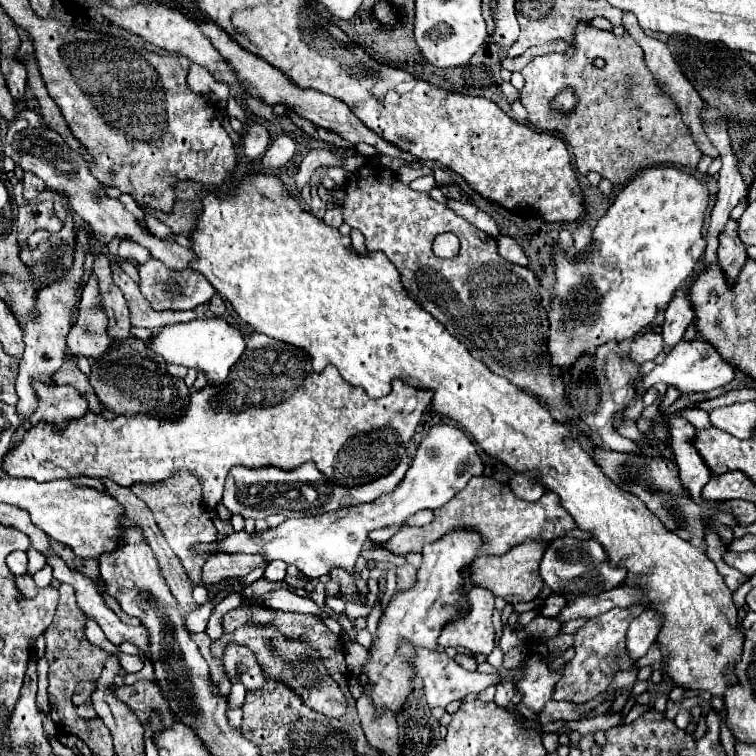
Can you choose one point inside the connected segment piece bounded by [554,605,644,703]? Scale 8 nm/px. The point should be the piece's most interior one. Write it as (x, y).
(600, 645)

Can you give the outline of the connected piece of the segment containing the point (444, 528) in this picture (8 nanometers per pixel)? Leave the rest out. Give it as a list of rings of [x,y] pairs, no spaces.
[[[472,477],[472,481],[468,481],[468,485],[456,493],[456,497],[448,503],[444,503],[442,507],[434,509],[434,521],[426,527],[402,527],[388,543],[384,543],[384,549],[396,553],[396,555],[404,555],[404,553],[420,553],[422,547],[426,543],[432,543],[436,539],[440,539],[442,535],[446,535],[448,531],[452,531],[458,525],[468,525],[470,529],[478,531],[484,541],[488,543],[488,553],[490,555],[502,555],[508,553],[508,549],[512,549],[512,545],[522,543],[524,539],[542,539],[542,541],[552,541],[556,537],[564,537],[564,535],[580,535],[580,539],[588,539],[592,537],[592,533],[580,531],[578,525],[574,523],[572,515],[562,509],[558,497],[554,493],[544,493],[538,501],[524,501],[518,499],[516,495],[512,495],[512,489],[504,483],[498,483],[492,477]]]

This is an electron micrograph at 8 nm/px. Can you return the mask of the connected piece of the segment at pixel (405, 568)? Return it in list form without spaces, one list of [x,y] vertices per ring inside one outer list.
[[[402,565],[396,569],[398,579],[398,591],[406,591],[416,583],[416,569],[412,565]]]

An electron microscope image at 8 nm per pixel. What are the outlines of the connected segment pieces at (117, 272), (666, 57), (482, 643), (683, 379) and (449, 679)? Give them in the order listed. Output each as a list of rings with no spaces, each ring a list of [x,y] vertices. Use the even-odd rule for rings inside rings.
[[[114,261],[112,267],[112,279],[114,285],[120,287],[120,291],[124,293],[126,301],[128,301],[128,309],[130,309],[130,321],[134,327],[146,327],[146,329],[160,329],[164,325],[170,323],[184,323],[184,321],[192,321],[196,315],[194,311],[154,311],[148,301],[142,297],[138,285],[118,267],[118,263]]]
[[[624,13],[624,19],[622,19],[622,21],[624,21],[624,23],[622,23],[624,29],[626,29],[626,31],[632,35],[632,39],[642,47],[642,51],[644,51],[644,61],[646,61],[650,73],[654,75],[654,81],[656,81],[656,83],[662,87],[662,91],[664,91],[668,97],[672,97],[674,103],[678,105],[684,123],[686,123],[686,125],[690,127],[690,131],[692,131],[692,139],[694,139],[696,147],[698,147],[704,155],[716,159],[716,157],[718,157],[718,151],[716,151],[716,147],[708,141],[706,131],[704,131],[704,119],[700,117],[700,111],[702,111],[702,107],[704,107],[704,101],[700,99],[700,95],[696,93],[696,89],[692,89],[692,83],[682,75],[682,71],[680,71],[680,67],[676,65],[676,61],[674,61],[672,53],[668,51],[666,43],[648,37],[646,31],[640,29],[640,23],[636,21],[636,15],[632,15],[632,13]]]
[[[472,587],[468,591],[470,613],[464,619],[456,619],[444,627],[438,643],[442,647],[464,647],[472,653],[490,653],[494,649],[492,614],[495,609],[494,595],[490,589]]]
[[[682,339],[670,349],[670,353],[666,355],[662,365],[656,365],[650,373],[638,377],[638,381],[634,383],[634,389],[638,393],[642,393],[658,383],[664,383],[666,387],[676,387],[680,391],[680,395],[690,395],[690,393],[704,393],[704,391],[722,387],[722,385],[730,383],[732,377],[734,377],[734,367],[728,361],[724,361],[724,357],[716,351],[716,347],[712,343],[696,341],[696,339],[692,339],[692,341]]]
[[[416,649],[416,661],[412,661],[414,673],[424,681],[426,701],[430,707],[446,707],[452,701],[462,701],[468,693],[480,693],[490,685],[496,685],[496,675],[484,675],[484,673],[470,673],[462,669],[452,657],[440,651],[428,651],[428,649]]]

